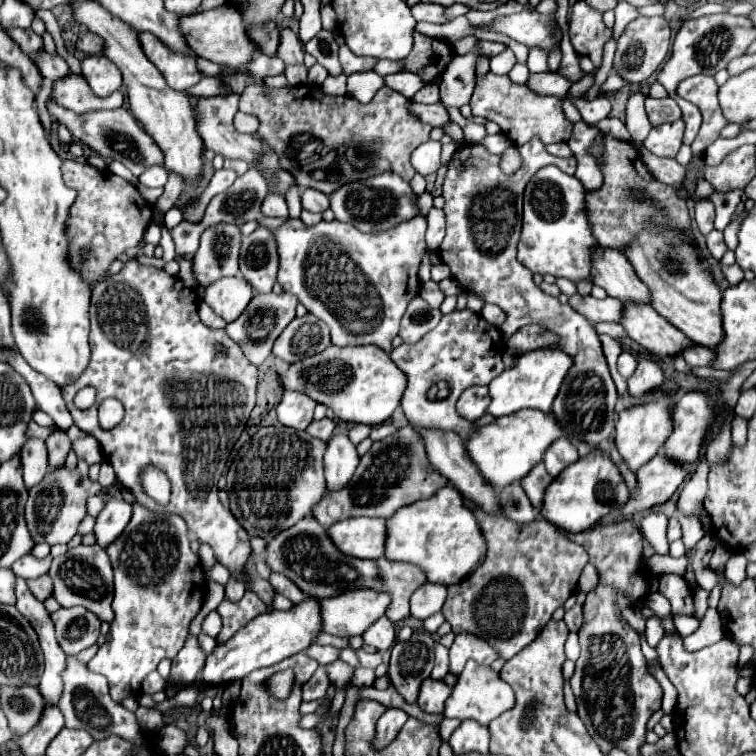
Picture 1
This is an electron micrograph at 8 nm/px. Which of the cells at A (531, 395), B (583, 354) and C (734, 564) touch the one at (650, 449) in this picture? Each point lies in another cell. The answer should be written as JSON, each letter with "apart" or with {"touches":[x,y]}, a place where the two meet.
{"A":"apart","B":{"touches":[615,422]},"C":"apart"}

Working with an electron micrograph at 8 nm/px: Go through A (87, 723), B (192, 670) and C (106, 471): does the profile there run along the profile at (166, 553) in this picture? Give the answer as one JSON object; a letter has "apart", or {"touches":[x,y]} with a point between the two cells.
{"A":{"touches":[107,683]},"B":{"touches":[181,648]},"C":"apart"}

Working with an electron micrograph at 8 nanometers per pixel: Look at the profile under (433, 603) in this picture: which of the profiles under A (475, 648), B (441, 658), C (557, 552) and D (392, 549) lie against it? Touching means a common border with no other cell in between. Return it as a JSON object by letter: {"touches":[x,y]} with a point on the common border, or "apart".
{"A":"apart","B":"apart","C":{"touches":[446,598]},"D":{"touches":[437,582]}}

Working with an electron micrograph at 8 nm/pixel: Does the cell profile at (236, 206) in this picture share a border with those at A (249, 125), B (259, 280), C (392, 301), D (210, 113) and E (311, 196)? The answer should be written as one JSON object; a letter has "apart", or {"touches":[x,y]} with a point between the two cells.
{"A":"apart","B":{"touches":[266,226]},"C":{"touches":[281,224]},"D":{"touches":[255,169]},"E":"apart"}

